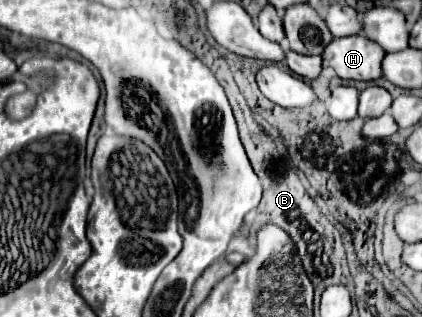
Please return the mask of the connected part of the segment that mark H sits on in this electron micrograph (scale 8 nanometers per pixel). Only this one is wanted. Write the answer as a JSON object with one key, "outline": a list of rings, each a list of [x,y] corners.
{"outline":[[[362,34],[338,38],[326,46],[322,60],[342,80],[378,80],[386,52]]]}

